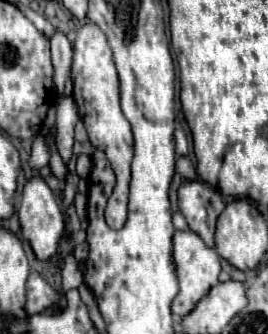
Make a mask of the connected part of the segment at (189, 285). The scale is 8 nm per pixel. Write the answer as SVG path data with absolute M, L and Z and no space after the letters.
M175 230L173 232L171 254L173 254L177 278L179 278L179 294L175 296L171 310L175 316L183 316L183 314L191 312L195 308L195 302L199 302L199 298L203 298L203 294L207 294L207 290L219 282L217 276L221 272L221 260L217 256L217 252L213 248L209 248L193 230Z

